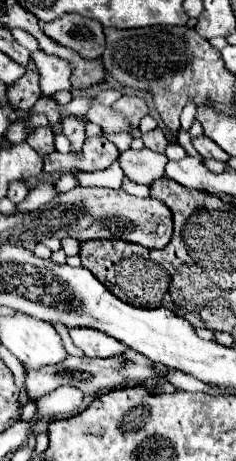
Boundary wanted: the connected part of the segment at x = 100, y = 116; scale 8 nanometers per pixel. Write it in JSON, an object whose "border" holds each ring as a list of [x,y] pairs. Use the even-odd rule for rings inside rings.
{"border":[[[93,102],[93,104],[89,106],[89,112],[87,112],[85,118],[91,120],[91,122],[95,122],[95,124],[99,124],[105,134],[107,134],[107,132],[119,132],[119,130],[129,130],[135,138],[141,136],[141,132],[139,132],[139,130],[133,130],[133,128],[125,122],[125,118],[123,118],[121,114],[115,114],[113,108],[103,106],[103,104],[95,104],[95,102]]]}

